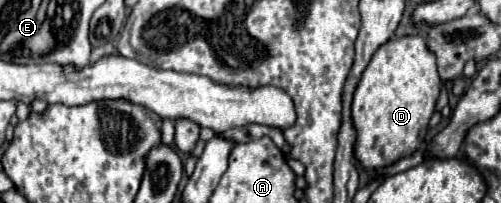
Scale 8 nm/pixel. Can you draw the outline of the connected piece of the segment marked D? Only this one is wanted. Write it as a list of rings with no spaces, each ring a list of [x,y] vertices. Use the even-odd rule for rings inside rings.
[[[403,36],[385,42],[373,54],[353,94],[351,116],[357,130],[355,158],[365,168],[385,168],[421,148],[441,88],[437,58],[427,48],[423,36]]]

